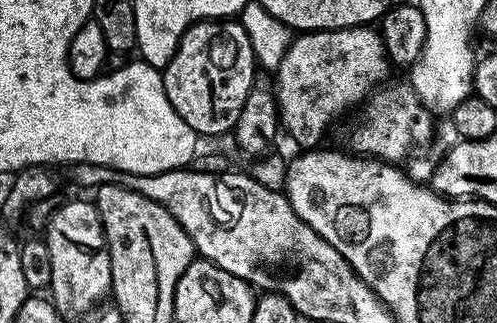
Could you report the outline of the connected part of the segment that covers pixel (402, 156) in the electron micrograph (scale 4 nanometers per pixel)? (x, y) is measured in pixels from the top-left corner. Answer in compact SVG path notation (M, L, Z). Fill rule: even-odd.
M384 84L375 90L361 106L363 114L351 129L350 152L355 155L374 157L376 161L403 163L418 145L423 145L435 133L433 114L423 106L410 84Z

